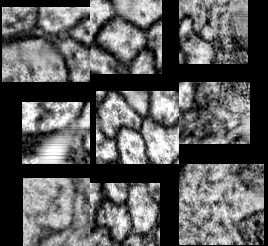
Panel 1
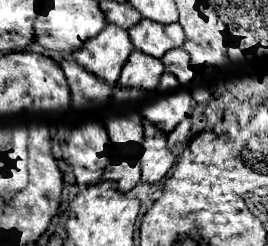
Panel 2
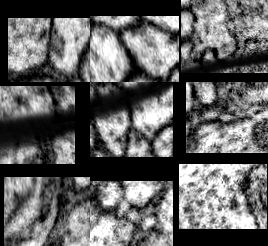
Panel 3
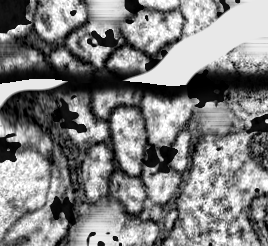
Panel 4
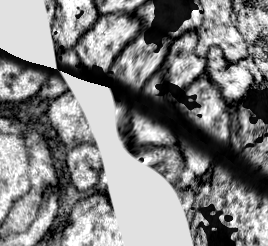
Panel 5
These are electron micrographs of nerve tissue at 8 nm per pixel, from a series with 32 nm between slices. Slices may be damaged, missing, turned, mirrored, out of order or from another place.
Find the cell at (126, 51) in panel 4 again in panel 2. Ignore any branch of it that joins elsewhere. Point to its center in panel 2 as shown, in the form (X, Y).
(146, 70)

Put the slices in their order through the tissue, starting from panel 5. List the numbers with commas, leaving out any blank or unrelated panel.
5, 3, 4, 1, 2

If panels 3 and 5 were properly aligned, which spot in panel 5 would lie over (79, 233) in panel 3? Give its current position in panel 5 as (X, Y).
(83, 226)

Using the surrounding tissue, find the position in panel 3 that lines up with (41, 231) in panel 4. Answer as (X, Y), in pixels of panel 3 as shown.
(34, 229)

